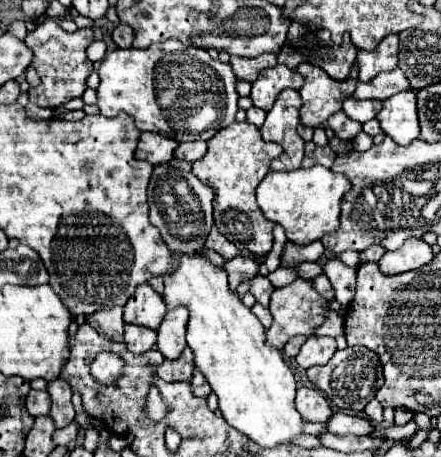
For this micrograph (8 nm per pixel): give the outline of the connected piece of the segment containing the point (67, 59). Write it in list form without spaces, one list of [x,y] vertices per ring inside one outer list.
[[[48,17],[44,23],[36,25],[32,33],[24,39],[24,43],[34,51],[32,67],[40,75],[42,83],[28,91],[30,101],[40,107],[56,107],[66,103],[72,97],[80,97],[86,91],[86,79],[94,69],[94,63],[86,55],[86,47],[94,41],[92,29],[78,29],[74,33],[64,31],[54,17]]]

